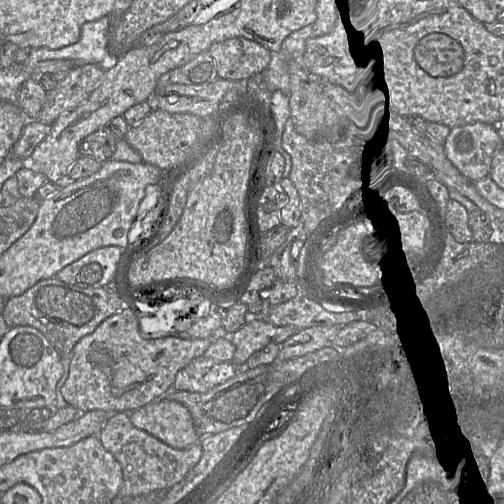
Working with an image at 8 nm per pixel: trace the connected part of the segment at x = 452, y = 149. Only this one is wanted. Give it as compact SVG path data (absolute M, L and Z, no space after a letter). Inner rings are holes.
M476 122L451 129L444 149L458 171L474 182L489 176L494 152L500 145L497 126Z

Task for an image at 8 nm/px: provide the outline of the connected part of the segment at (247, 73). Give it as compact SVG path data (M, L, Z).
M243 36L213 43L208 51L216 62L218 77L229 80L247 80L262 73L272 54L262 44Z

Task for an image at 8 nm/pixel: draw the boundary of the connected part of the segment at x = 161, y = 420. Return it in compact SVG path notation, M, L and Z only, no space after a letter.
M167 397L130 412L130 420L136 428L172 448L188 448L199 442L199 435L187 407Z

